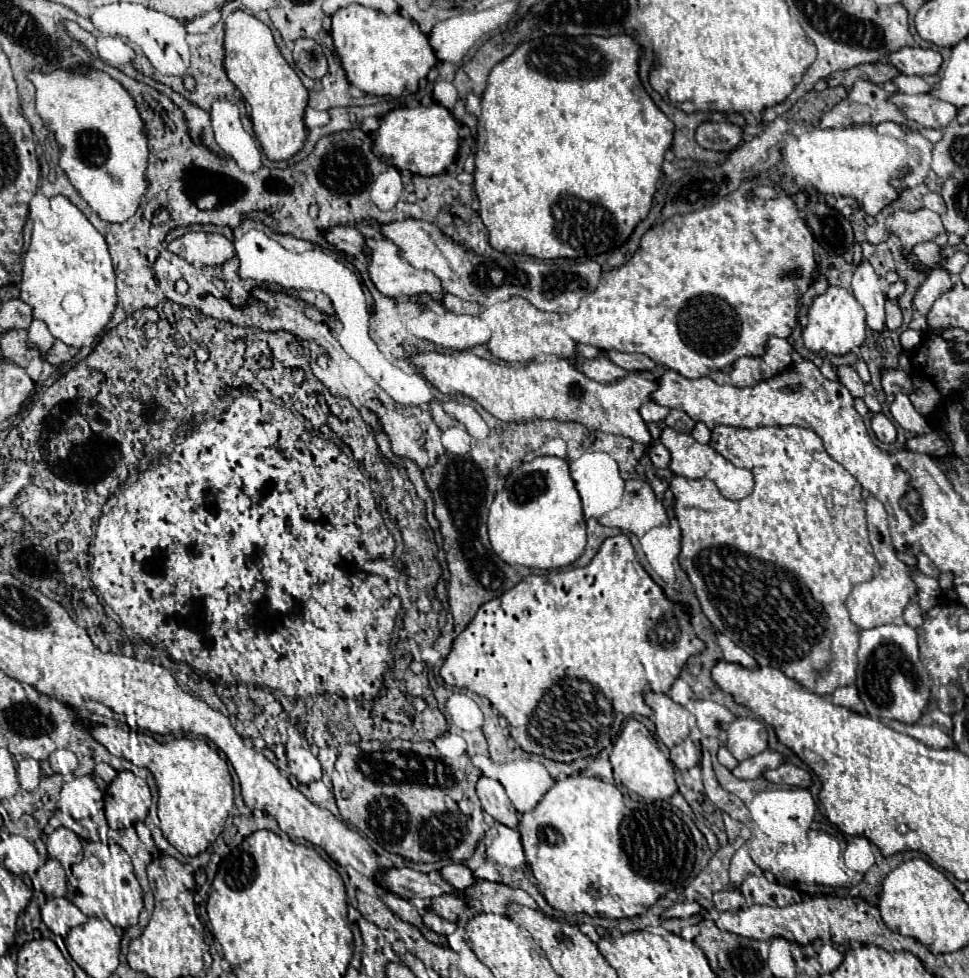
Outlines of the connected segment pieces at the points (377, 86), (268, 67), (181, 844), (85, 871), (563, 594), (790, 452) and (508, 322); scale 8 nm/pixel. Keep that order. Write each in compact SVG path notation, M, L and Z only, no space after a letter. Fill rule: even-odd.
M348 5L332 15L330 35L346 79L370 95L400 97L415 94L419 90L420 79L438 63L428 37L412 19L406 19L400 13L384 15L382 11L362 5Z
M234 9L224 19L224 71L252 107L250 119L266 157L284 161L300 151L306 139L304 107L308 103L308 91L282 57L270 27L242 9Z
M94 725L88 727L90 735L104 745L112 755L124 757L138 767L146 767L158 785L158 817L160 829L170 845L182 855L194 857L212 845L226 829L228 813L234 805L232 777L228 763L204 739L174 739L160 745L146 733L134 733L124 727Z
M86 843L84 859L72 867L72 883L68 885L68 901L72 901L86 917L108 919L114 927L126 929L138 923L144 907L142 887L134 875L130 855L116 843Z
M616 535L616 537L608 537L602 543L598 553L594 555L594 559L586 567L576 567L576 569L568 569L568 571L560 571L560 573L548 573L548 575L528 575L516 587L508 589L504 595L484 603L480 607L480 611L474 615L472 623L468 623L468 627L454 639L452 651L446 657L442 669L440 669L440 677L450 687L460 687L460 689L464 687L468 691L478 693L480 697L486 697L492 703L492 707L498 711L498 715L502 715L508 721L510 737L516 741L516 745L522 751L534 753L534 755L544 755L544 757L548 757L556 763L570 763L570 761L576 761L576 759L598 755L600 751L610 747L612 739L620 733L622 723L626 719L630 719L632 715L652 717L652 709L648 709L648 705L644 703L644 694L648 692L648 689L655 693L667 694L670 685L680 675L680 667L686 663L686 659L694 653L700 653L702 649L704 649L704 643L690 629L690 615L686 613L686 607L676 605L676 603L666 599L664 591L650 579L650 575L638 563L636 553L634 553L628 537ZM582 681L590 683L604 697L582 697Z
M718 425L712 429L712 441L710 447L718 451L724 459L728 459L736 467L748 469L754 475L754 491L740 501L730 501L720 495L716 483L708 479L684 479L678 475L672 475L670 481L670 491L674 493L674 515L676 521L682 529L682 551L680 551L680 567L688 573L696 595L700 599L704 615L710 619L714 627L718 627L724 635L728 635L738 647L742 647L748 655L756 659L758 665L770 665L780 671L784 671L788 677L796 679L800 685L806 689L818 693L818 695L832 695L838 687L848 687L856 679L856 651L858 651L858 627L850 621L848 609L846 609L846 599L850 591L868 579L874 579L880 571L880 565L872 553L868 533L866 533L866 515L864 515L864 499L860 495L860 483L840 465L836 463L824 449L822 439L812 431L796 425L786 425L786 427L758 427L758 429L736 429L736 427L726 427Z
M514 295L508 301L494 303L490 307L484 307L484 311L478 313L480 319L484 319L492 331L490 341L486 347L494 357L508 363L516 361L530 361L540 355L556 355L564 359L574 359L574 341L564 333L564 327L560 323L558 313L546 313L536 309L528 299Z

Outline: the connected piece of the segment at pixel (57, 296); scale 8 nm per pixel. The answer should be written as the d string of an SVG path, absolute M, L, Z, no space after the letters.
M66 197L50 199L56 225L34 221L32 241L24 255L20 299L34 309L34 317L48 325L48 331L66 345L86 347L106 329L116 309L114 267L104 237Z

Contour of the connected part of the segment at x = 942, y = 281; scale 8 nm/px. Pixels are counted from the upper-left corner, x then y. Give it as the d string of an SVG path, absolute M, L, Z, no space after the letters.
M932 269L926 277L926 281L918 287L916 295L914 295L914 309L916 313L928 313L932 303L944 293L948 291L948 287L952 287L952 279L948 275L948 271L944 269Z

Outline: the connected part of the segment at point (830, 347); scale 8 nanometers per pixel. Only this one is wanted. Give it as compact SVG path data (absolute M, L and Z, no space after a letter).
M830 285L826 293L816 295L810 311L808 311L808 325L802 331L804 345L814 351L814 353L834 353L834 355L844 355L852 351L854 347L860 347L866 339L866 313L864 307L856 301L852 293L848 293L844 287L834 287Z

